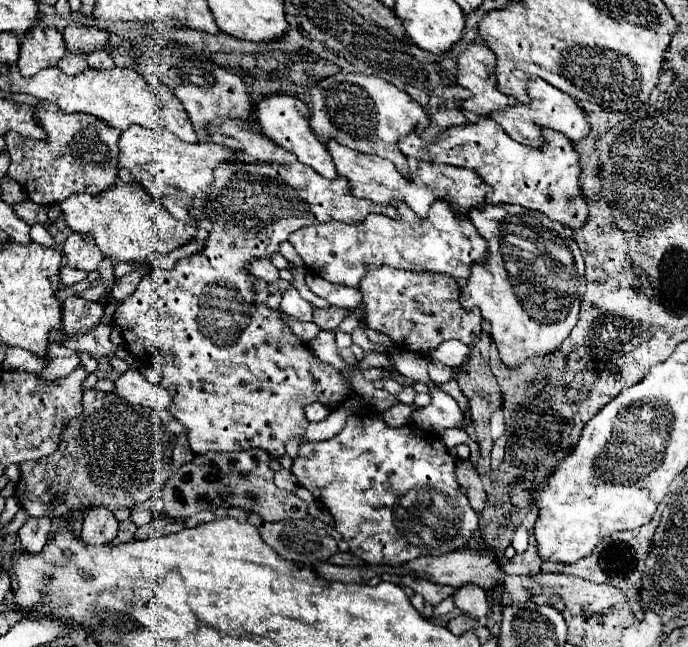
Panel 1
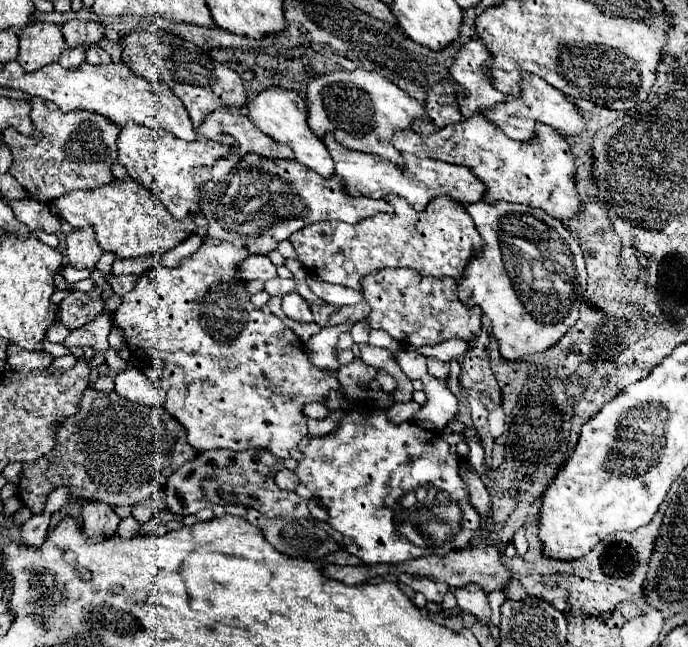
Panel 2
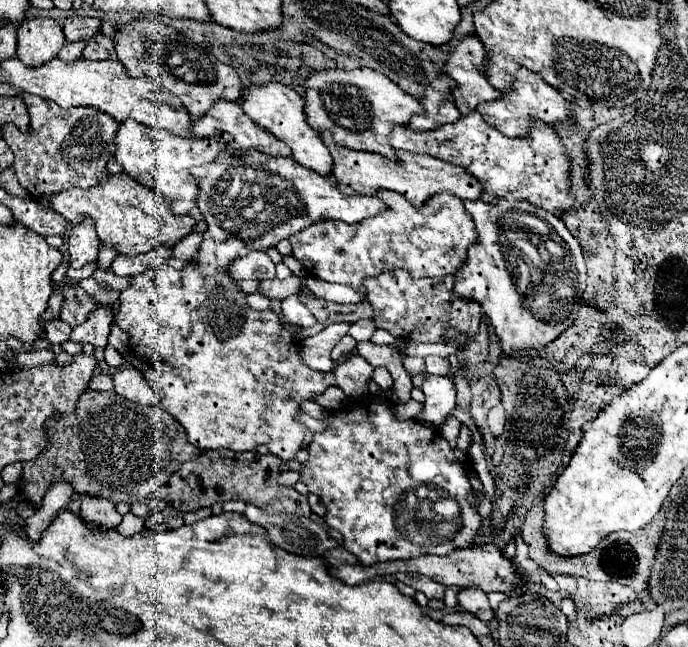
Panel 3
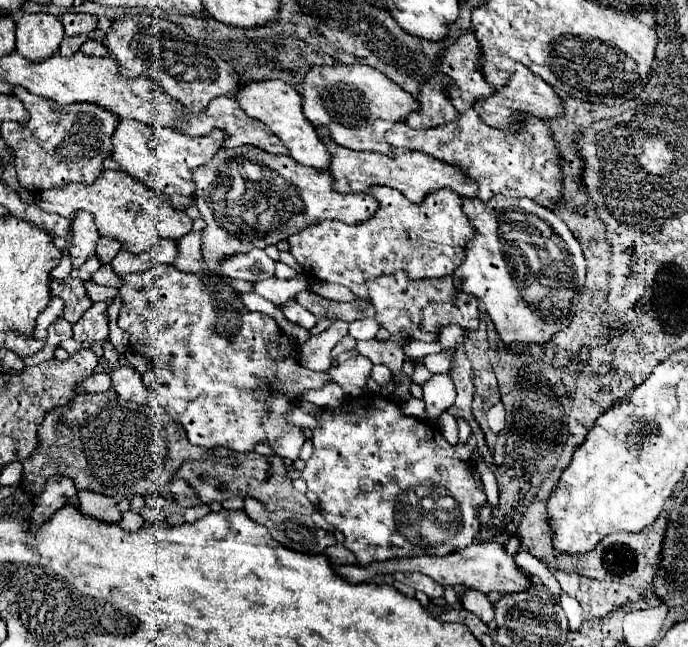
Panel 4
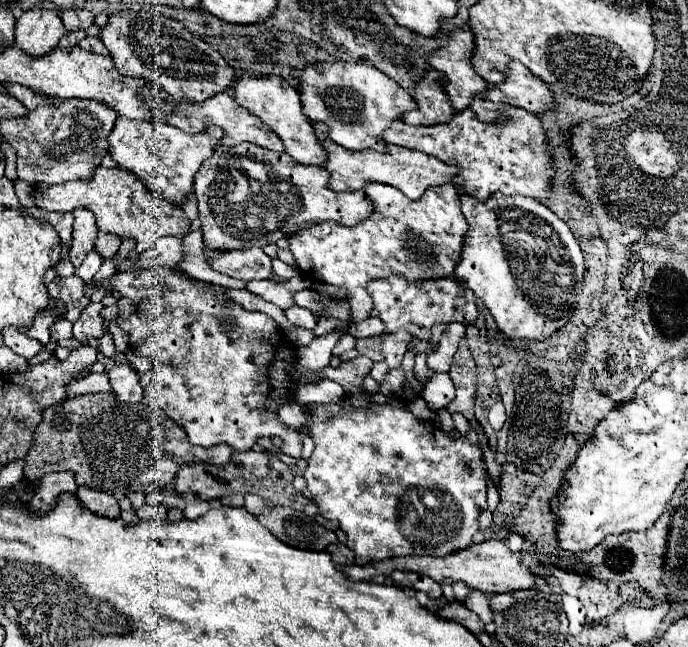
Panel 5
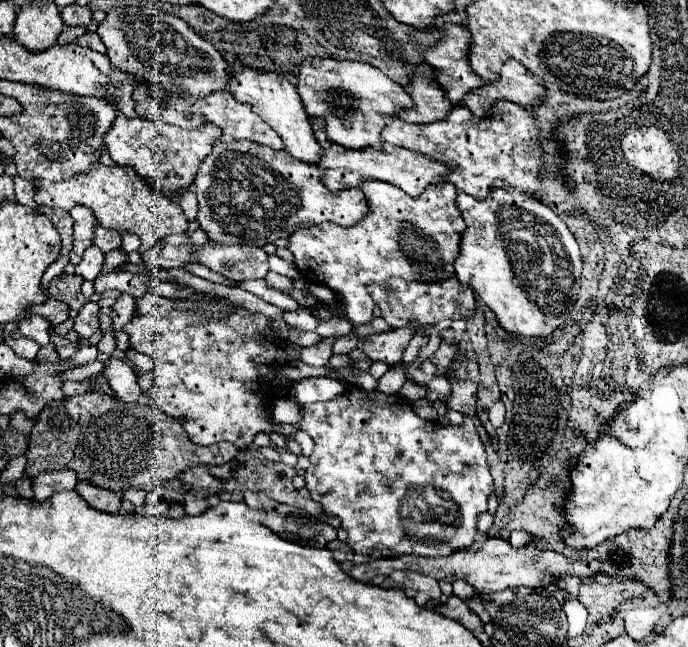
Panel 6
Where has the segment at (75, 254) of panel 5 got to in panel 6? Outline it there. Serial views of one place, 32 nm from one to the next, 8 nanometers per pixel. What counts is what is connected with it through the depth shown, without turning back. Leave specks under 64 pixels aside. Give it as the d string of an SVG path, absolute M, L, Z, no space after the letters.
M82 204L72 208L70 216L74 218L74 242L72 242L72 252L70 252L70 264L78 264L82 258L82 252L92 244L96 218L92 216L92 210L84 208Z

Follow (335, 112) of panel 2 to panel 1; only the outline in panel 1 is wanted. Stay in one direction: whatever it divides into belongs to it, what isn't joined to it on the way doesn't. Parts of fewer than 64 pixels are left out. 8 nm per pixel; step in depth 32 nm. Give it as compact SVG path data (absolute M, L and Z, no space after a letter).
M344 74L326 76L310 86L310 128L316 132L320 142L334 138L336 142L366 154L376 154L390 160L402 176L408 176L408 164L404 154L396 148L400 136L410 134L416 124L428 126L430 118L426 110L412 100L406 92L400 92L394 84L380 80L372 74Z

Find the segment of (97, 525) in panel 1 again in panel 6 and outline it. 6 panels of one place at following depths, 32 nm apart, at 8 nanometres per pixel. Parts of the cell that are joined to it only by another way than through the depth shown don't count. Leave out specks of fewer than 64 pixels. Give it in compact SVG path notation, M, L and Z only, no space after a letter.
M80 480L76 484L76 492L96 510L104 510L104 512L112 512L112 514L120 510L120 496L116 496L116 492L96 488L94 484L84 484L84 480Z

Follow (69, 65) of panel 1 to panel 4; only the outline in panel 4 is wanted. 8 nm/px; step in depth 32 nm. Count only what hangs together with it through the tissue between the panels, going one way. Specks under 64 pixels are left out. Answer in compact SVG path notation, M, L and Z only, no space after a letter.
M66 36L66 38L62 40L62 44L60 44L60 54L64 54L64 56L74 54L76 50L80 50L82 42L84 42L82 36Z

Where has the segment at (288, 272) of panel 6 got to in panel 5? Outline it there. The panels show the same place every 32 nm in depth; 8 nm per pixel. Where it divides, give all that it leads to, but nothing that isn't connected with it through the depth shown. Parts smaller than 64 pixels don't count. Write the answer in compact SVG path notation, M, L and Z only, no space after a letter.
M279 258L272 259L272 269L274 273L281 277L291 277L299 274L299 270L295 266L286 264Z

